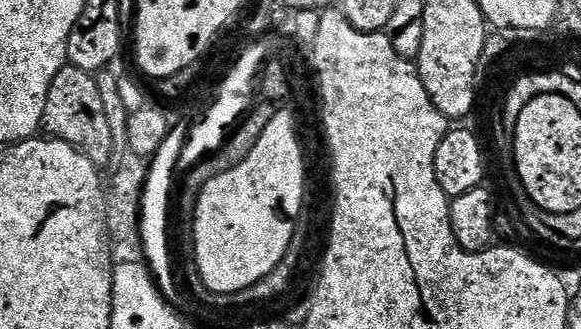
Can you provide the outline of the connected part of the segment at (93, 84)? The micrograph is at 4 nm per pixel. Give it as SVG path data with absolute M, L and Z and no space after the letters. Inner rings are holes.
M67 63L60 74L52 78L52 86L48 86L48 102L44 102L42 128L47 137L72 146L99 170L113 161L112 122L108 122L108 114L100 98L100 86L93 72L85 72Z

